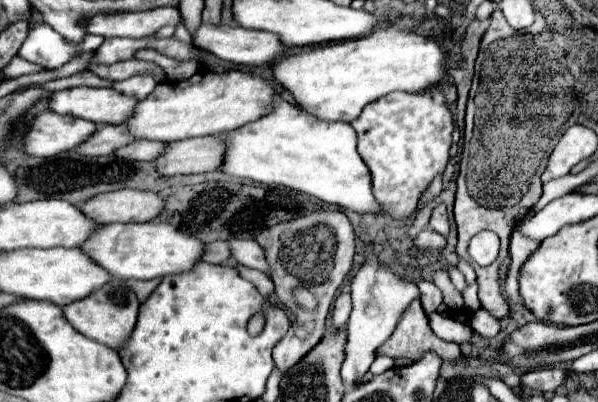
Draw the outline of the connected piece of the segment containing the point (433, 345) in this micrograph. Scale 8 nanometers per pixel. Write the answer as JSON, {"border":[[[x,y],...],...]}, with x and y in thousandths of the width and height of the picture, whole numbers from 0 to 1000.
{"border":[[[701,746],[687,751],[684,766],[674,781],[674,811],[664,811],[654,841],[634,866],[634,886],[654,886],[654,891],[684,891],[701,896],[704,881],[714,871],[731,876],[741,896],[768,896],[771,871],[768,856],[737,846],[724,831],[717,816],[714,781],[707,776],[707,761]]]}

